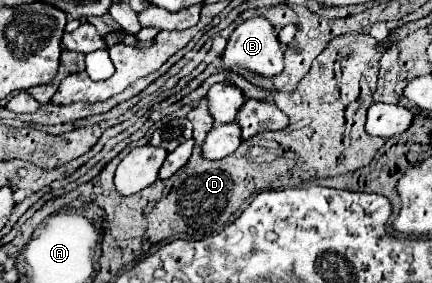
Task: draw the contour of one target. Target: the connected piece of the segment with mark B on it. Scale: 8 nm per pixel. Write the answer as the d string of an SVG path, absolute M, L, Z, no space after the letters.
M261 16L251 18L247 22L239 24L233 30L233 34L227 40L227 48L225 48L223 56L221 56L221 60L229 70L243 68L243 70L247 70L251 74L257 74L257 76L263 76L263 78L277 76L283 70L283 50L279 46L275 28Z

